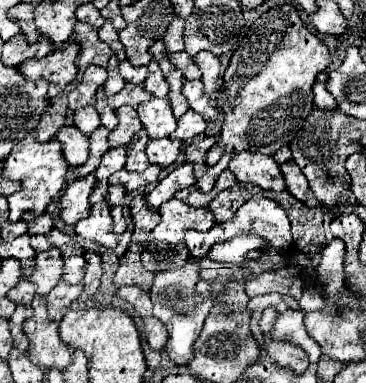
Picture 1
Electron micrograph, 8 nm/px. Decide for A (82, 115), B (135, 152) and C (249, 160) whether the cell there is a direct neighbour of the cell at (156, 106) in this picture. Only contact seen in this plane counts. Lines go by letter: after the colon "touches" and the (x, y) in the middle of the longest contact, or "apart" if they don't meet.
A: apart
B: touches (147, 132)
C: apart

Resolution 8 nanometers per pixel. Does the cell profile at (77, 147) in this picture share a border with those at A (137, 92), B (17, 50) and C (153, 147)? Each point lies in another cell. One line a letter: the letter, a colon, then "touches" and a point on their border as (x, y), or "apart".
A: apart
B: apart
C: apart

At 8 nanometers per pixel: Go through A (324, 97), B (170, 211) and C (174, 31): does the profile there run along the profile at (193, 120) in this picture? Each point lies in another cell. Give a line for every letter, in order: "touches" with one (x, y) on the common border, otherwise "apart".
A: apart
B: apart
C: apart

